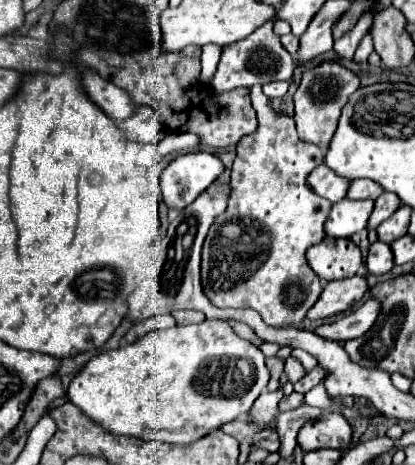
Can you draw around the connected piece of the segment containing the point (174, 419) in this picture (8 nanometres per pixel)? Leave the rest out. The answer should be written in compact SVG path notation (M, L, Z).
M206 319L196 325L150 331L140 341L92 357L68 385L68 399L112 435L130 435L168 443L194 443L224 423L244 415L270 381L264 353L238 337L228 321Z

